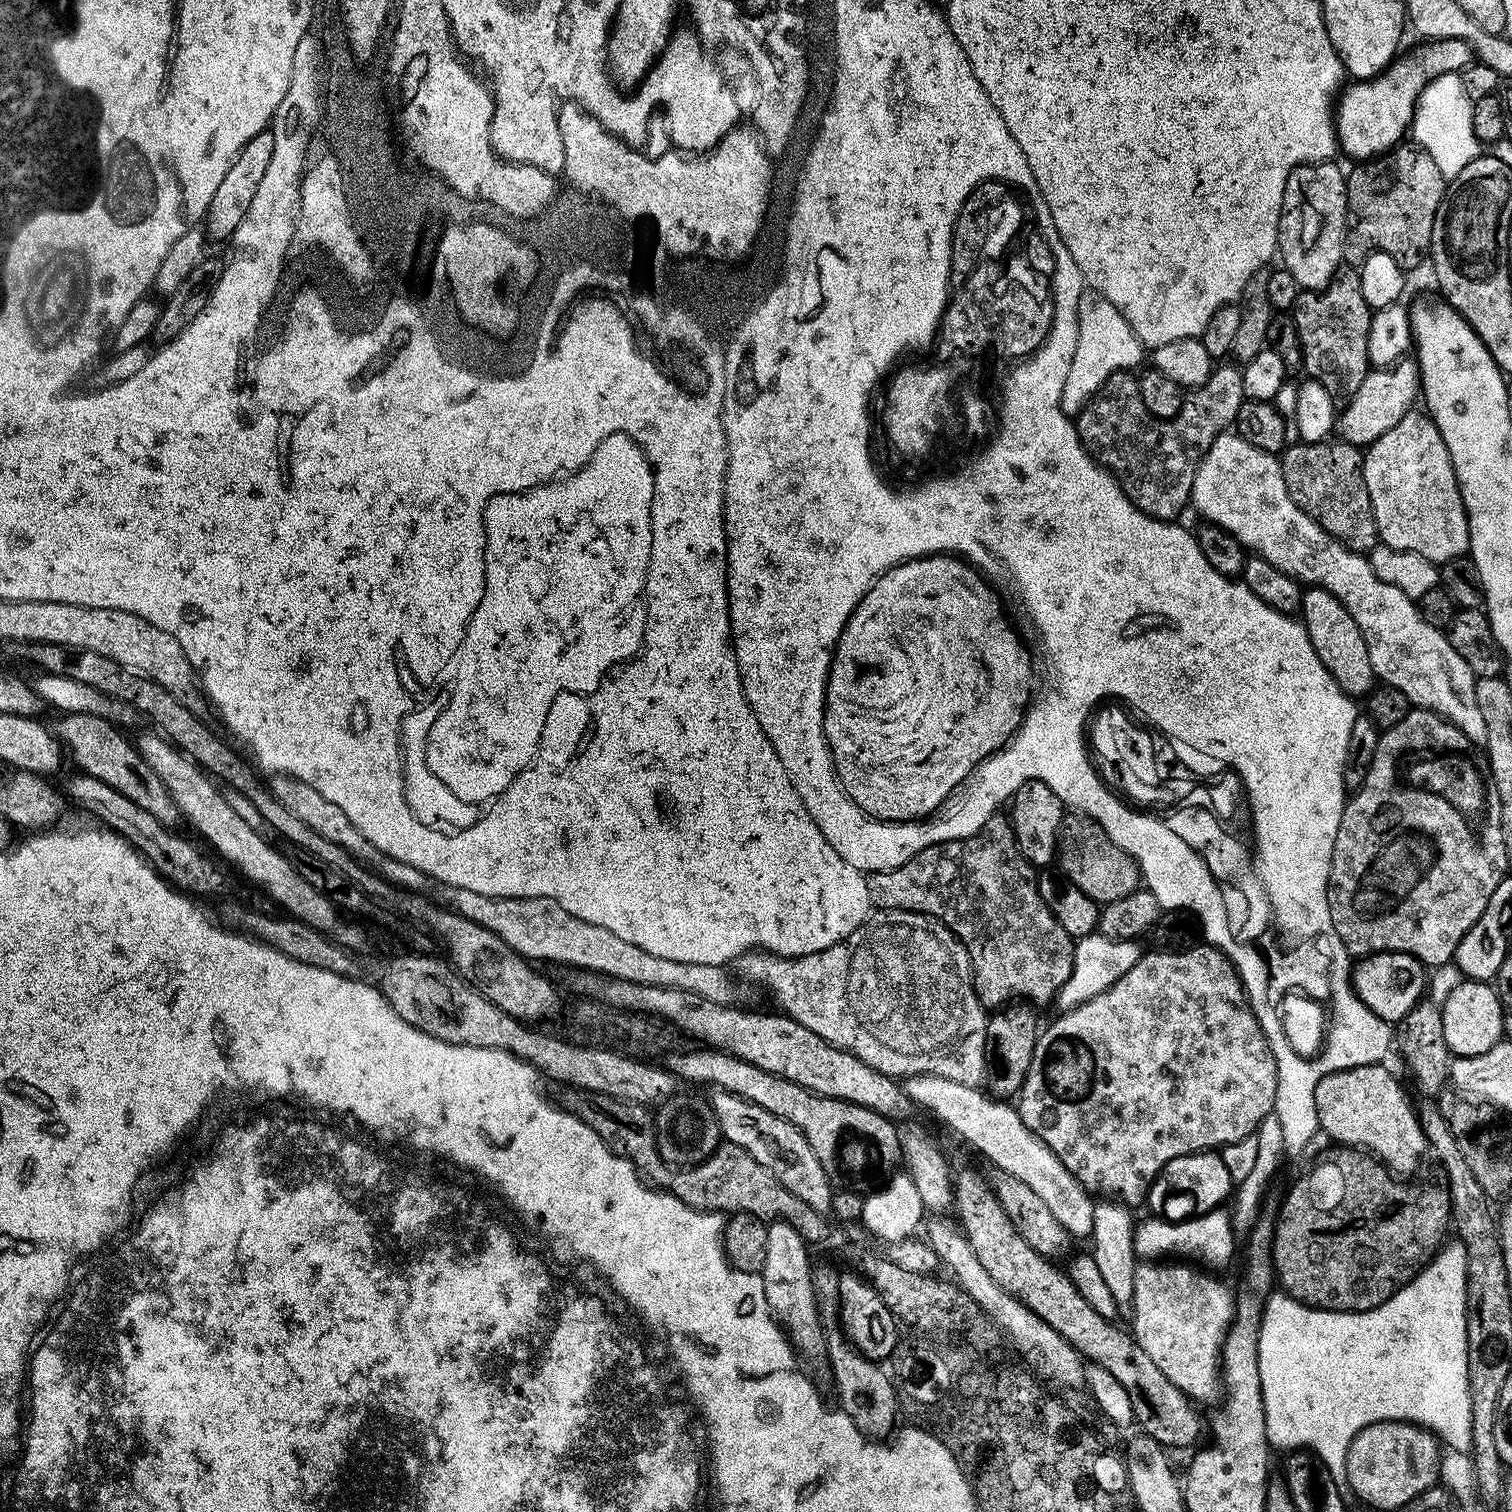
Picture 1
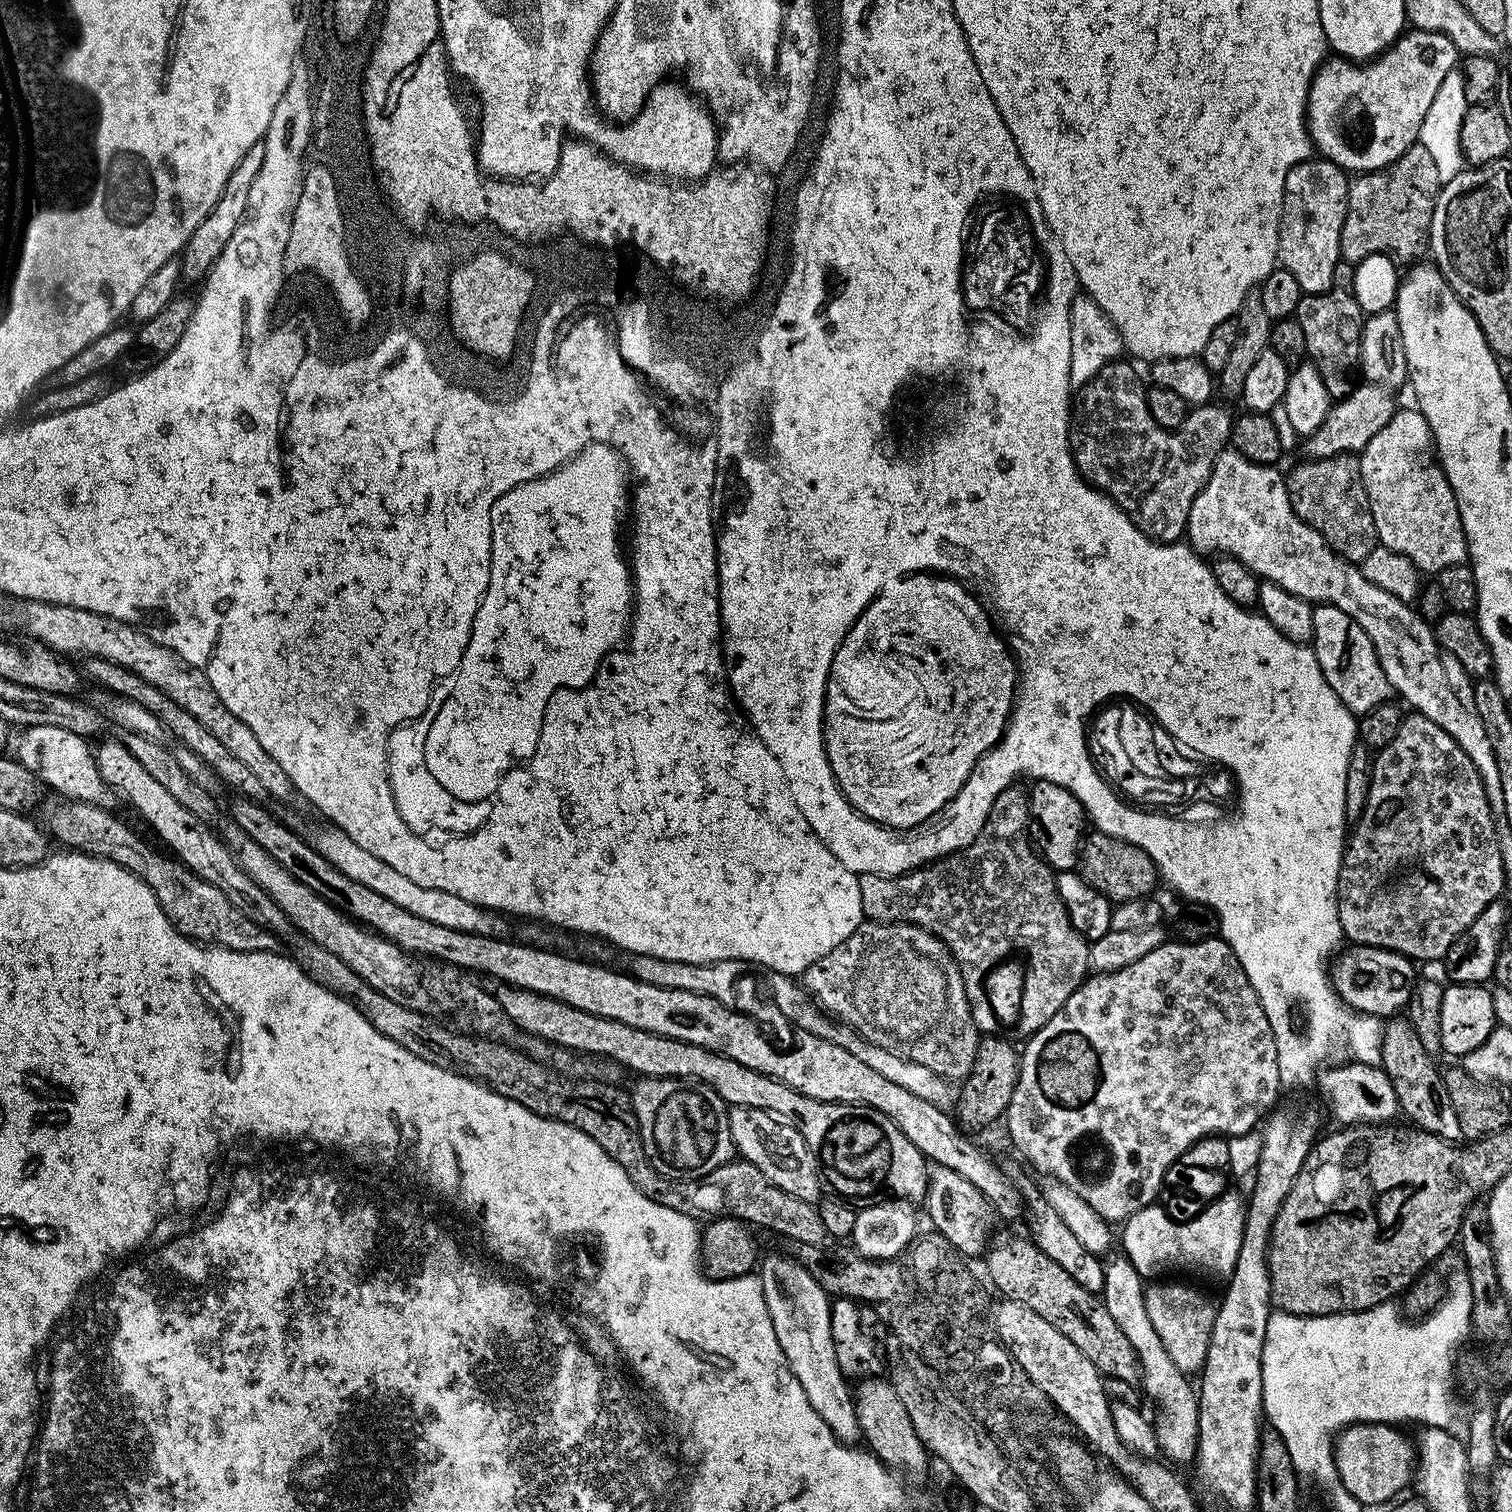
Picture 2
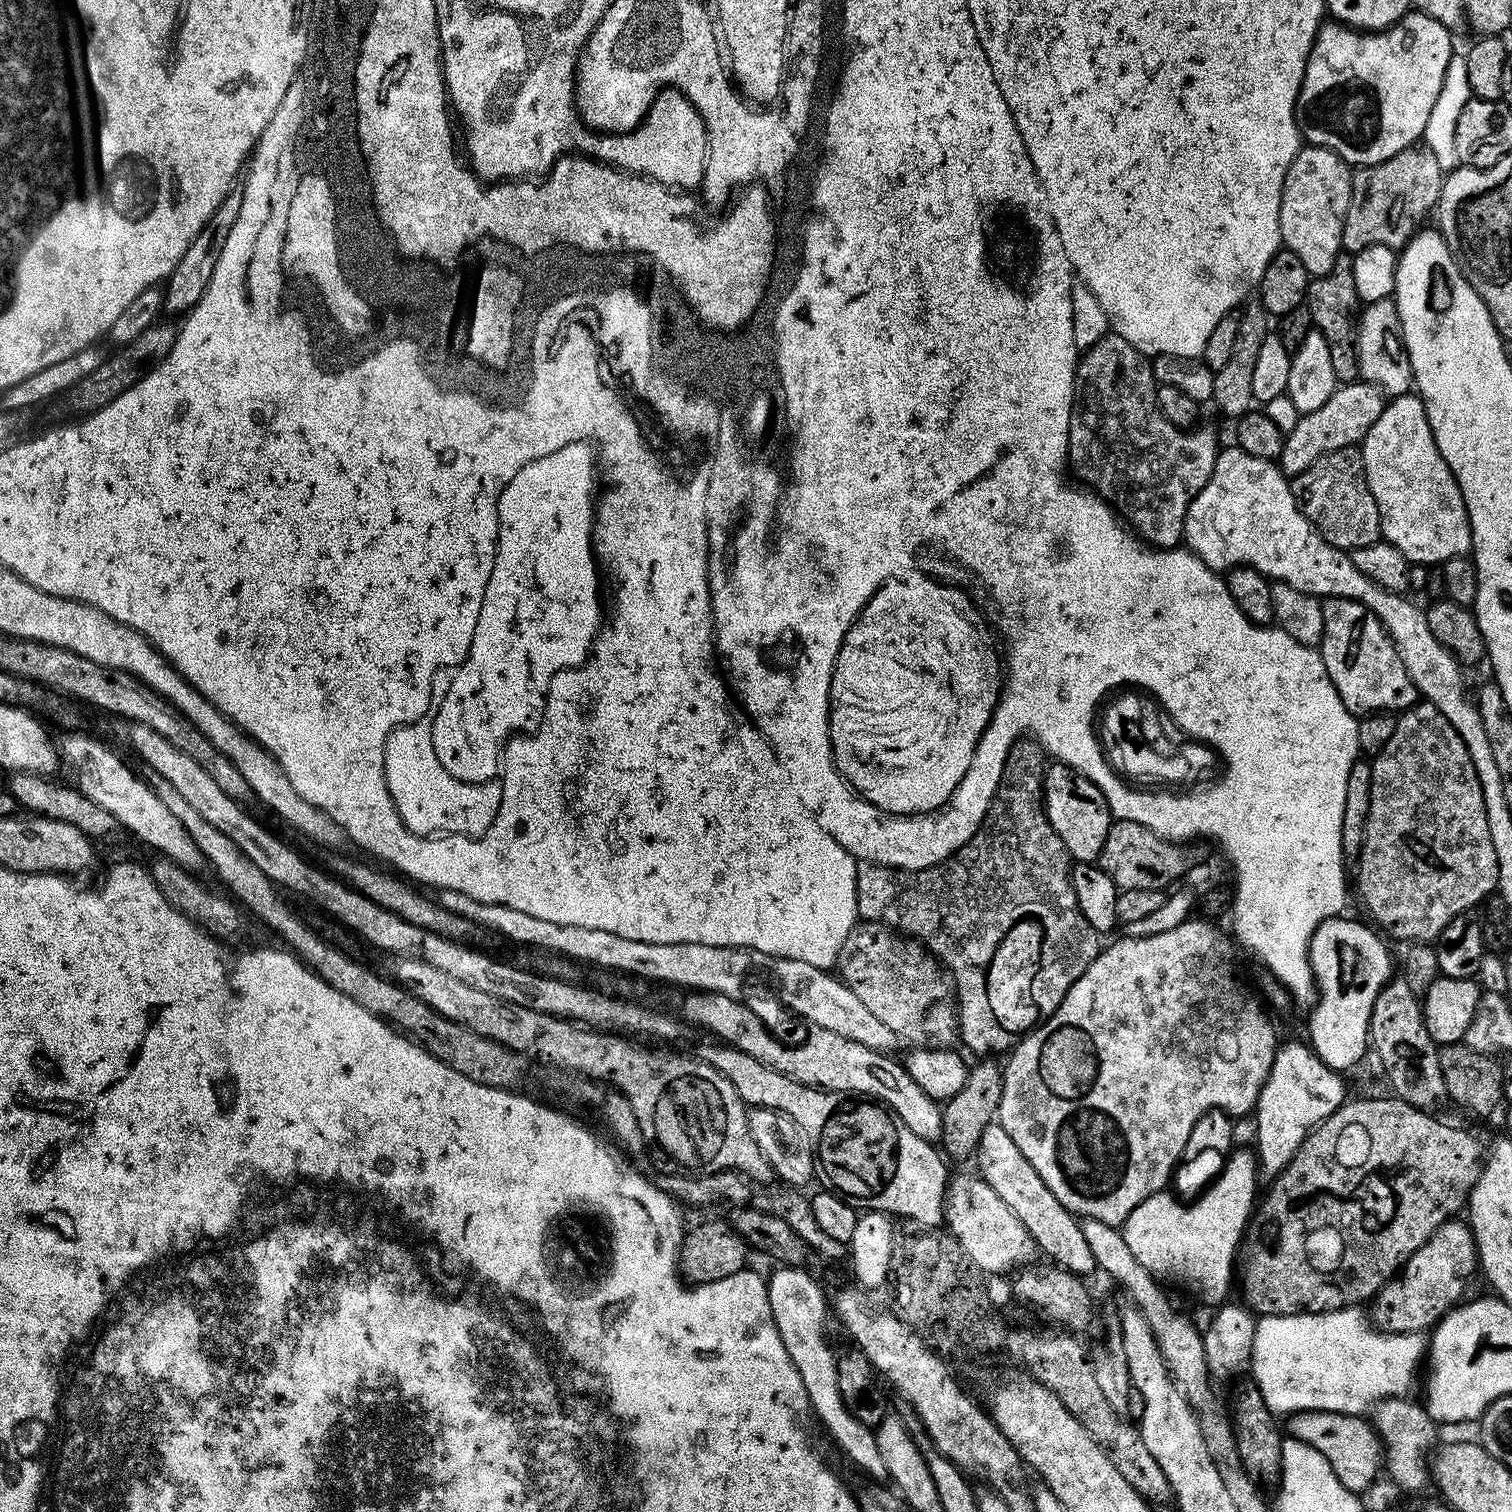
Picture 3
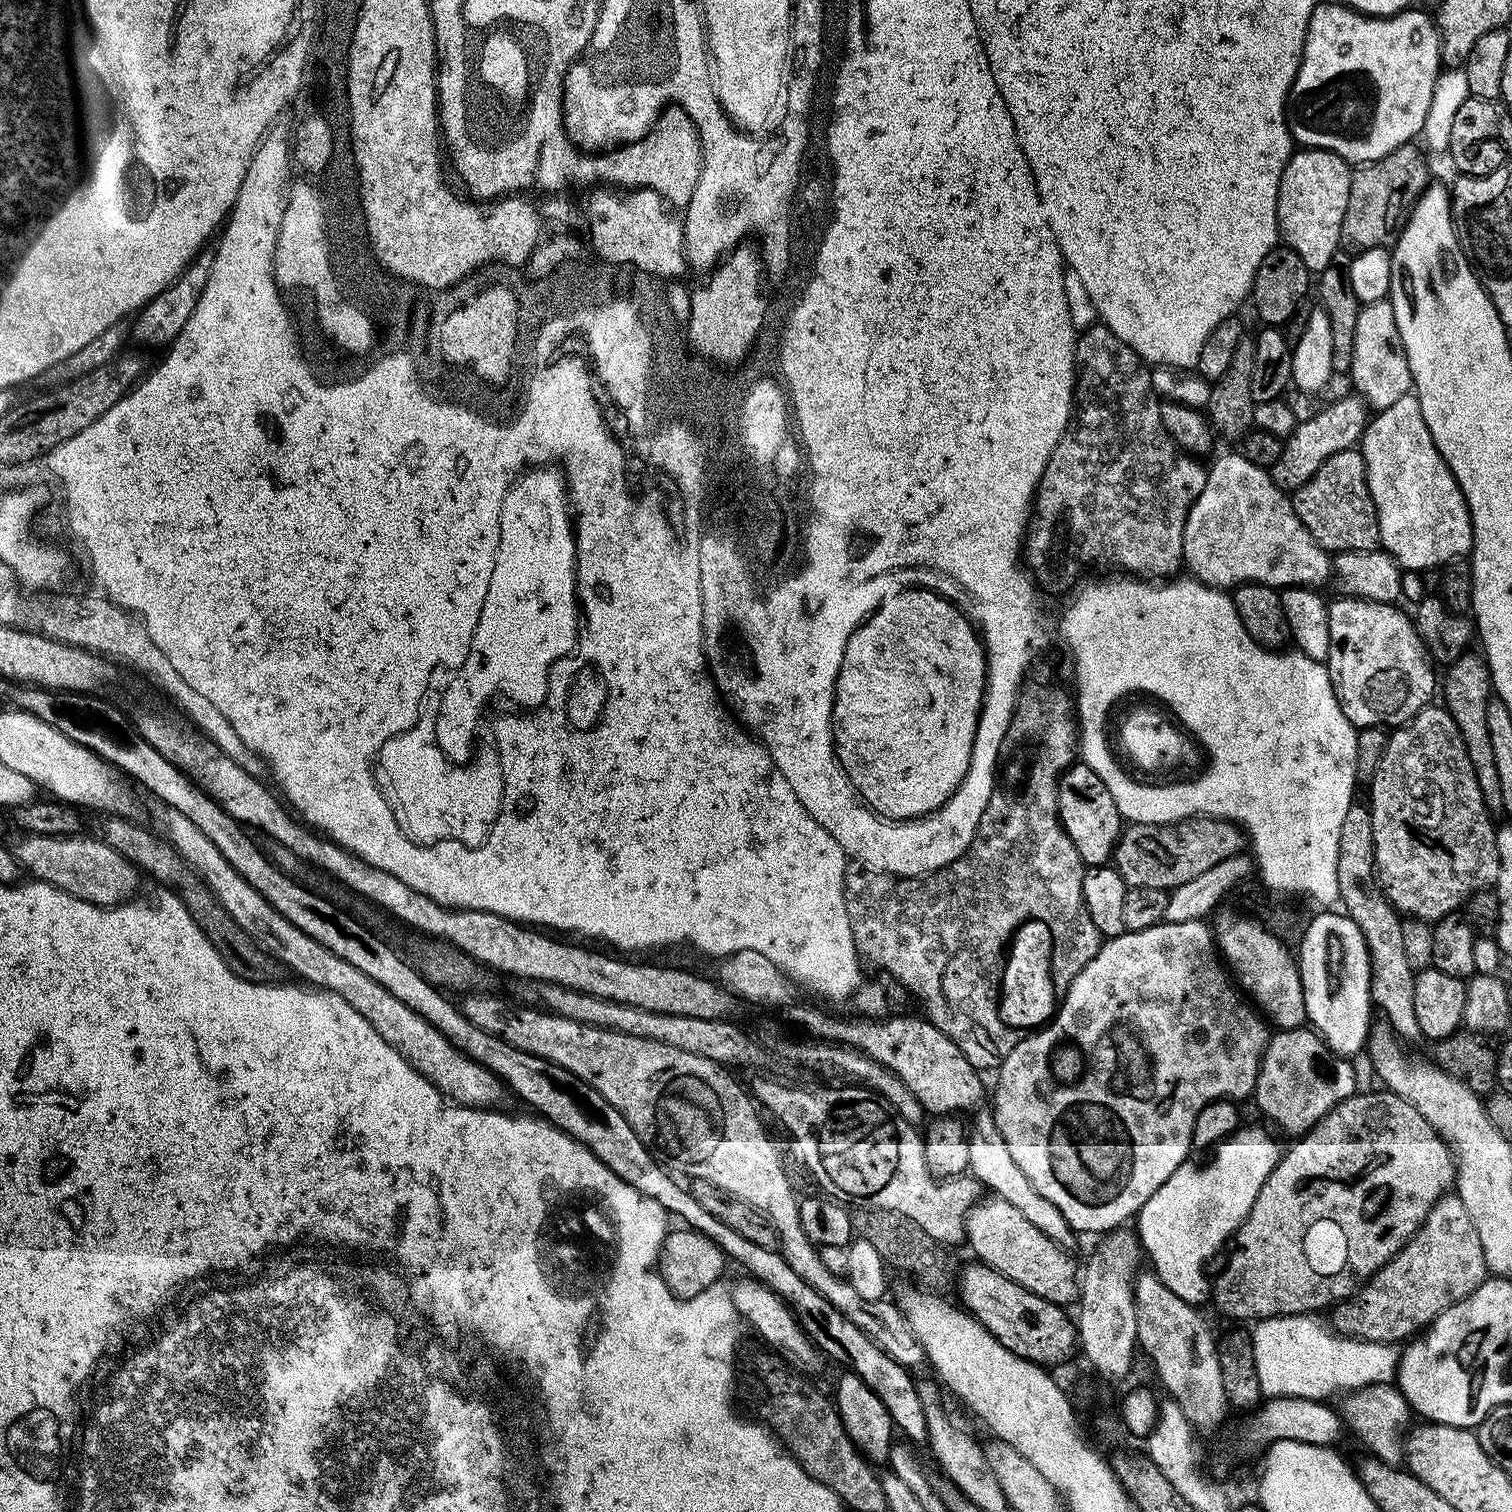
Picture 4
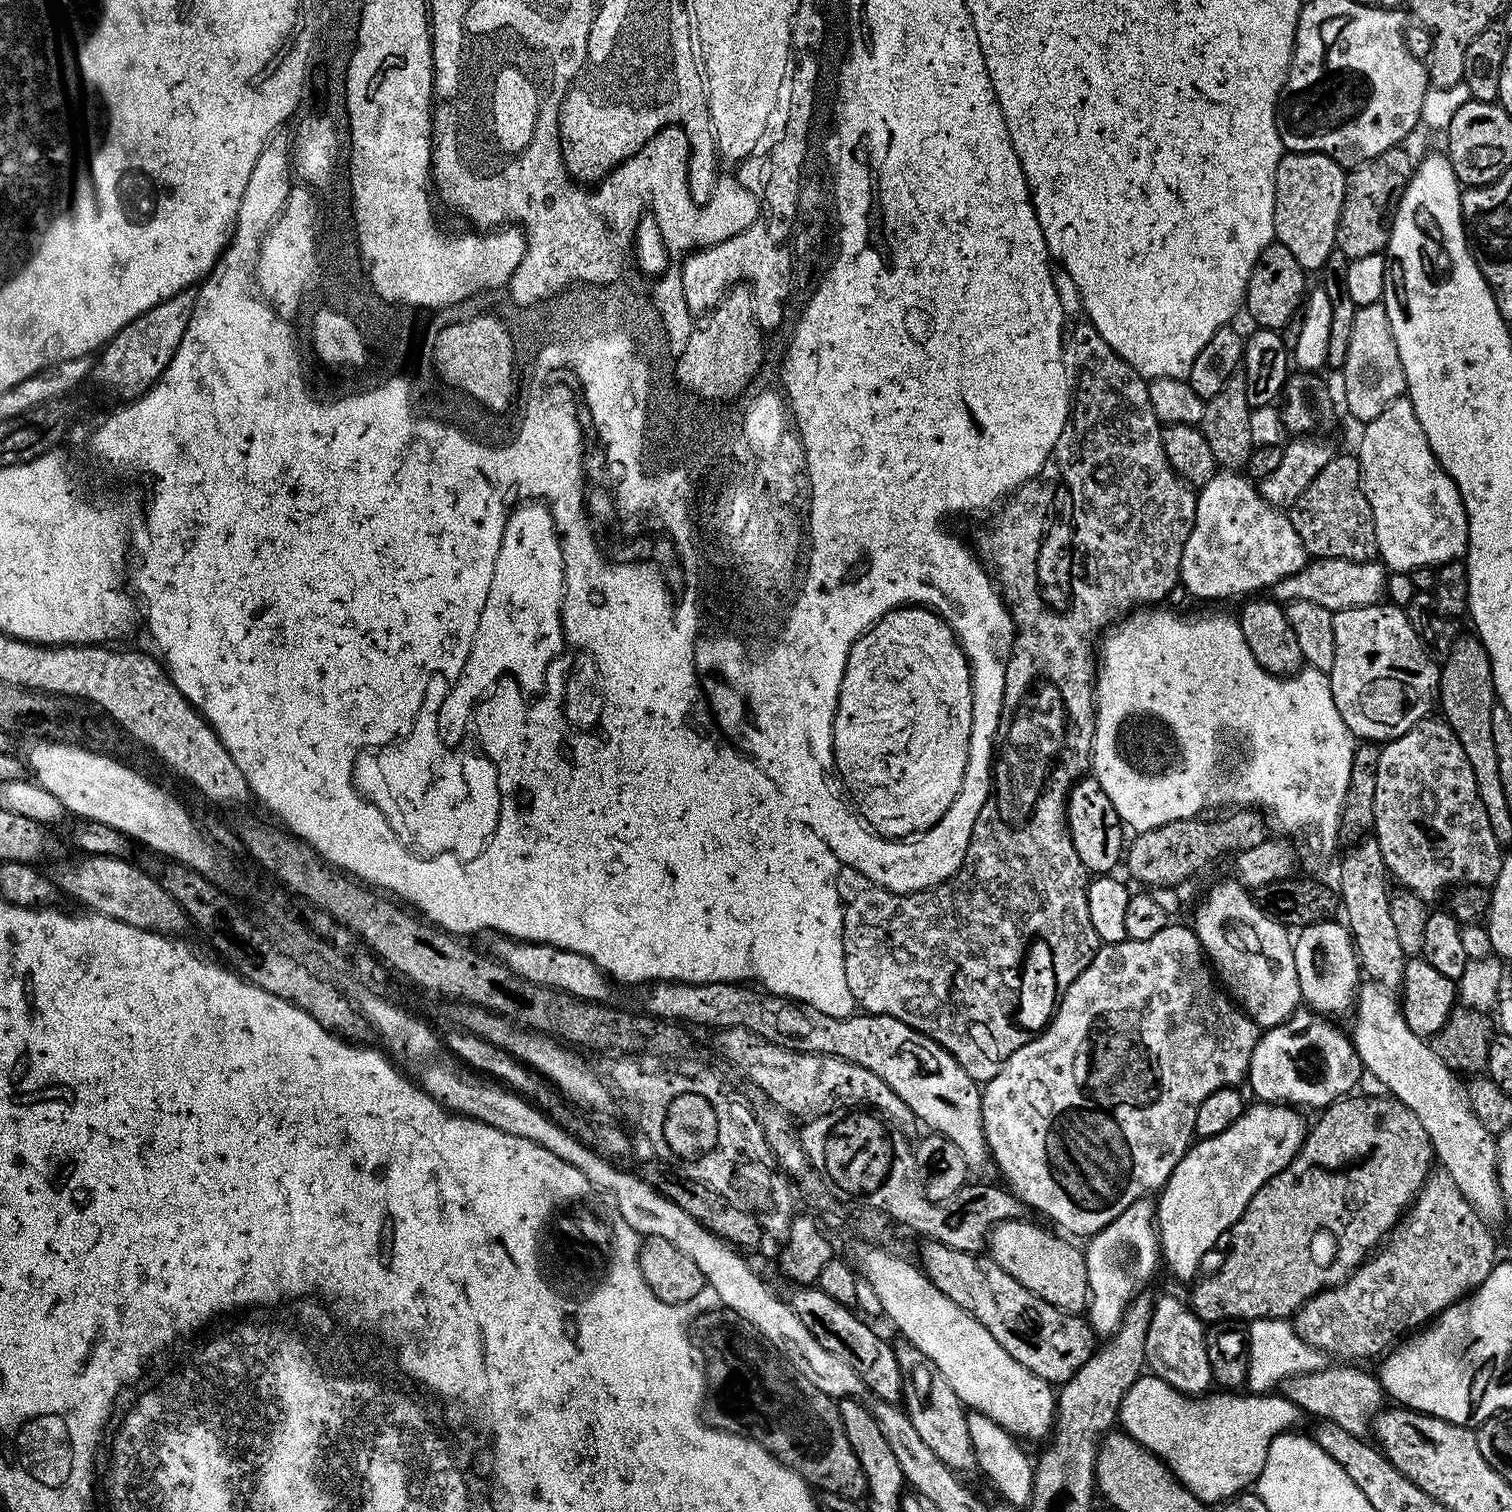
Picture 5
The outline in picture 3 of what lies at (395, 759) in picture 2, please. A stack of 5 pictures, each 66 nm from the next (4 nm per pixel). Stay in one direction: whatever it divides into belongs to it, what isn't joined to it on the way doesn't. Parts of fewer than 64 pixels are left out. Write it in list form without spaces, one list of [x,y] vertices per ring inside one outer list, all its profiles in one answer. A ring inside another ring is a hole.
[[[422,714],[420,720],[413,724],[393,727],[392,733],[386,738],[384,747],[384,777],[390,798],[396,807],[396,814],[400,817],[400,823],[412,833],[413,836],[429,838],[428,836],[452,836],[457,840],[479,840],[486,834],[486,830],[494,822],[498,811],[498,794],[482,794],[480,784],[471,785],[470,790],[455,781],[448,780],[437,762],[434,754],[434,742],[436,721],[438,716],[434,714]]]

